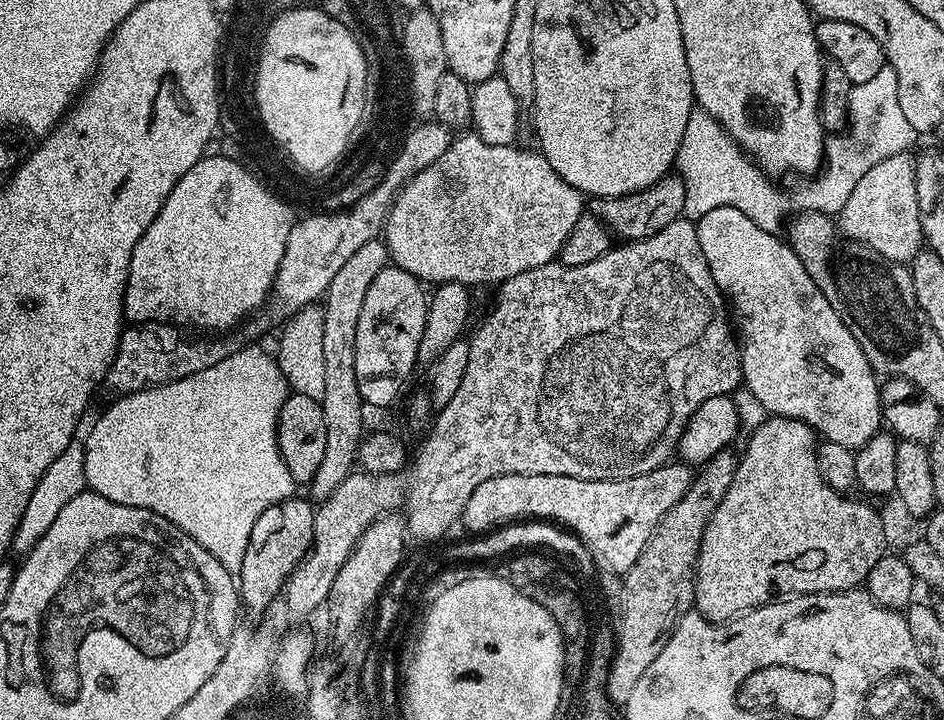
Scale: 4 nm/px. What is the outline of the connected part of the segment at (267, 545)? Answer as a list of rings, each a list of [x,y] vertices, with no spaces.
[[[296,499],[280,500],[274,506],[262,510],[254,522],[254,530],[250,530],[248,535],[250,547],[244,560],[244,589],[241,597],[249,599],[252,610],[265,609],[281,593],[285,582],[284,572],[296,563],[296,557],[304,551],[308,537],[314,530],[316,514],[313,505]]]

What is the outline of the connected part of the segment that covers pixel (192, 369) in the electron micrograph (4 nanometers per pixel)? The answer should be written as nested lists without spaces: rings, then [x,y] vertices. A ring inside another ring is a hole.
[[[156,321],[125,327],[115,357],[105,376],[107,388],[119,395],[141,392],[144,388],[201,373],[202,370],[209,369],[224,359],[226,350],[220,345],[206,340],[192,342],[181,333],[183,334],[183,331],[177,325]]]

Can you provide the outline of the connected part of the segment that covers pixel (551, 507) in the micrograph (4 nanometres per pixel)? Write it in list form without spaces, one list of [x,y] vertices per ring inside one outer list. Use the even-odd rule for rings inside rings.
[[[669,462],[660,468],[655,468],[650,474],[625,480],[583,480],[569,476],[523,476],[522,474],[495,476],[482,482],[482,486],[474,490],[474,494],[464,507],[462,524],[464,528],[468,527],[472,534],[484,534],[497,526],[520,522],[525,518],[535,518],[540,522],[555,522],[585,545],[592,556],[593,565],[601,573],[610,574],[610,566],[614,564],[616,574],[623,574],[630,570],[630,566],[634,566],[634,562],[638,562],[638,554],[642,554],[650,538],[650,530],[654,530],[662,514],[666,514],[666,510],[670,510],[670,506],[678,503],[686,494],[686,490],[690,490],[693,479],[693,469],[683,462]],[[628,520],[632,520],[632,530],[636,524],[636,534],[612,534],[622,526],[630,526]]]

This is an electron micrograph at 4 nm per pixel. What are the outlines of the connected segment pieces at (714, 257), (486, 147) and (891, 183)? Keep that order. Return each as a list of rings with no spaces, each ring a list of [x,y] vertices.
[[[722,206],[720,209],[712,210],[701,220],[695,221],[698,242],[702,246],[702,254],[710,266],[710,274],[716,285],[724,293],[727,303],[730,305],[731,315],[734,317],[735,327],[738,329],[738,343],[740,346],[740,365],[744,375],[742,384],[748,392],[768,411],[772,416],[785,416],[791,420],[800,420],[809,424],[812,431],[830,442],[838,442],[838,446],[858,450],[863,444],[876,436],[882,428],[882,405],[880,403],[880,384],[877,373],[870,366],[866,354],[862,354],[862,346],[850,334],[850,330],[842,322],[842,318],[834,312],[822,291],[814,284],[814,279],[806,272],[805,266],[798,258],[798,254],[779,235],[759,229],[741,210],[731,209],[730,206]]]
[[[468,134],[457,135],[451,141],[446,152],[436,162],[431,162],[430,166],[422,169],[397,193],[396,200],[389,211],[388,220],[384,224],[382,233],[382,239],[388,246],[391,263],[393,265],[396,264],[395,267],[399,271],[409,272],[411,276],[415,276],[421,282],[432,280],[431,283],[433,285],[458,282],[459,284],[467,284],[469,286],[475,286],[475,284],[499,286],[504,281],[514,278],[514,274],[522,274],[526,270],[534,270],[538,266],[546,266],[553,263],[559,257],[566,238],[570,238],[570,230],[574,230],[574,222],[578,222],[578,218],[586,211],[586,197],[584,193],[579,192],[574,186],[570,186],[570,182],[563,180],[554,170],[554,166],[550,166],[550,162],[545,158],[543,152],[539,150],[527,152],[526,149],[520,148],[521,146],[510,144],[496,146],[486,143],[478,135],[464,135]]]
[[[899,152],[890,158],[882,158],[878,166],[870,166],[838,213],[839,219],[844,219],[842,232],[845,237],[860,241],[885,259],[903,265],[914,259],[925,243],[918,210],[916,160],[910,157],[908,152]]]

